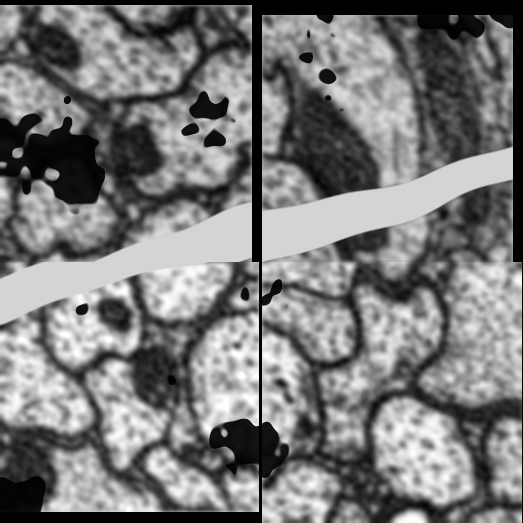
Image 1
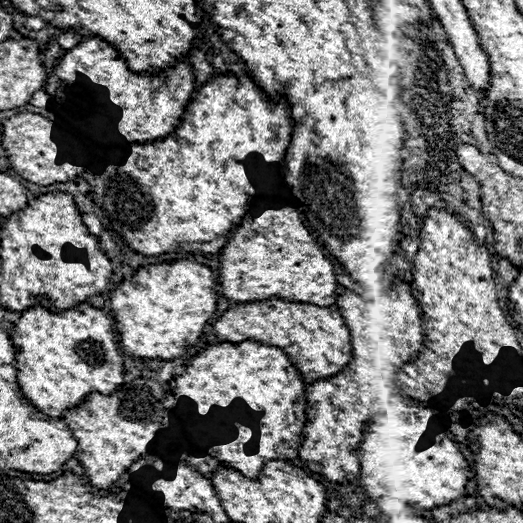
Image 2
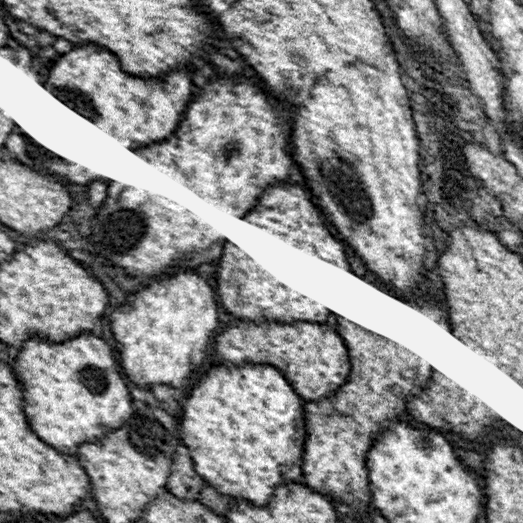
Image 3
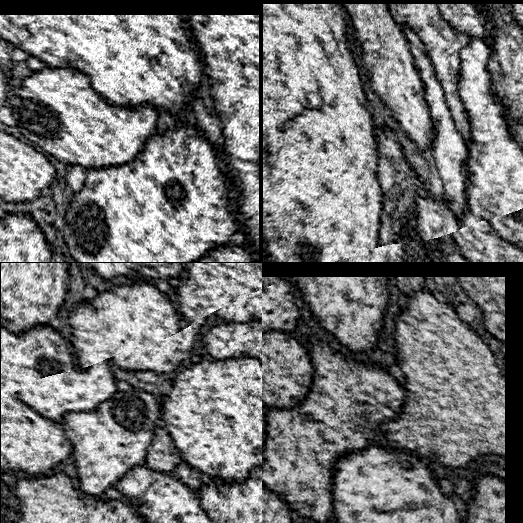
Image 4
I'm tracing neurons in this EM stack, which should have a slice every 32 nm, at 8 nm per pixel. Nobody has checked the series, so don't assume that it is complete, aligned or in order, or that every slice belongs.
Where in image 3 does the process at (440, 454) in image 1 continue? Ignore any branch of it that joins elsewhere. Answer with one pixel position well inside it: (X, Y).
(416, 481)

